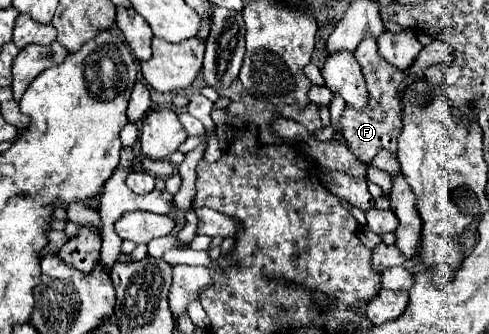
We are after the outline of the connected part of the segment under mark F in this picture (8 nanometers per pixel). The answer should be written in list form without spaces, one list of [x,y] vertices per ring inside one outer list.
[[[364,38],[358,48],[356,48],[356,58],[358,64],[362,68],[362,74],[366,78],[366,88],[368,88],[368,104],[366,110],[358,112],[352,106],[344,108],[344,114],[340,118],[340,128],[342,128],[342,136],[350,148],[350,152],[370,164],[372,158],[380,152],[380,150],[388,150],[394,152],[398,150],[396,146],[396,138],[402,130],[402,120],[400,120],[400,96],[398,96],[398,86],[404,80],[404,72],[396,70],[392,64],[388,64],[380,54],[378,54],[378,46],[376,46],[376,38]]]

